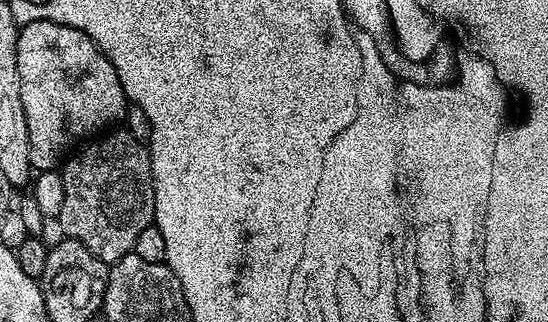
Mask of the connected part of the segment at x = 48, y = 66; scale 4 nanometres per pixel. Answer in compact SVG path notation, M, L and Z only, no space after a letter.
M32 19L21 26L18 81L22 81L22 109L26 109L30 161L36 173L57 170L78 139L103 132L107 123L126 111L122 81L98 45L86 33L49 19Z

